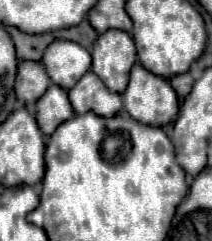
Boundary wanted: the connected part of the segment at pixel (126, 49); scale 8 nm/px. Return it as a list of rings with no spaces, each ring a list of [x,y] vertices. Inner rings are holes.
[[[107,30],[95,40],[91,70],[105,82],[111,92],[125,92],[129,70],[137,60],[133,38],[123,30]]]

